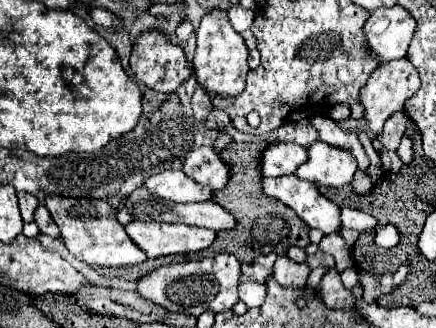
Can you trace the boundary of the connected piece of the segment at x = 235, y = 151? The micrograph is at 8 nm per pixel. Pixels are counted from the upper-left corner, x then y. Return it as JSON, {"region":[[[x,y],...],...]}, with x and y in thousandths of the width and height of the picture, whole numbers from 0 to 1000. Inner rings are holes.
{"region":[[[534,433],[525,451],[516,451],[502,476],[525,500],[530,537],[511,579],[489,591],[489,616],[502,616],[507,634],[534,646],[544,683],[539,701],[498,707],[498,732],[466,768],[461,780],[493,780],[493,774],[534,774],[544,793],[585,793],[617,768],[654,768],[663,750],[700,756],[709,744],[709,695],[700,677],[686,671],[681,652],[672,652],[667,634],[654,622],[612,604],[599,579],[599,530],[589,482],[599,457],[612,445],[612,433]]]}

